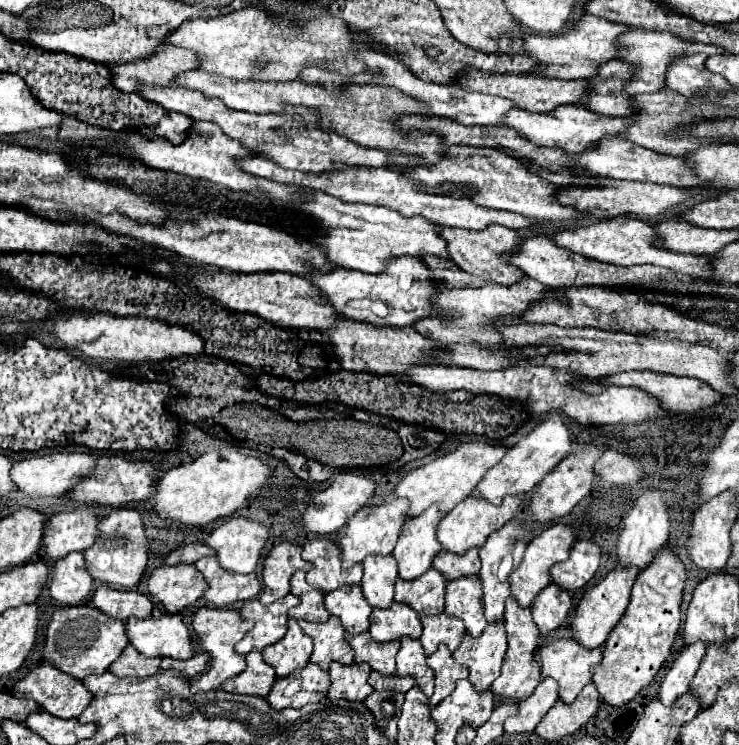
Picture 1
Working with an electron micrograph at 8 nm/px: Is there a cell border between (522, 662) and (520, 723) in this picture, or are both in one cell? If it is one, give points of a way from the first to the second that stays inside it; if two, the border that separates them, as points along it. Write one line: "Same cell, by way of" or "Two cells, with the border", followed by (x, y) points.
Two cells, with the border (517, 704), (524, 702), (526, 699), (528, 699), (530, 695), (532, 695), (532, 693), (536, 690), (536, 687), (540, 684), (541, 679)

